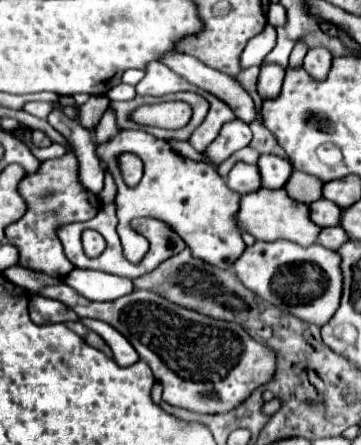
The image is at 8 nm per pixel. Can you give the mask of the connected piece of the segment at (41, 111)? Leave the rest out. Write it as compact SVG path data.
M34 101L26 103L23 110L31 111L33 116L40 119L45 119L52 110L58 107L60 107L58 102L56 104L56 102Z

